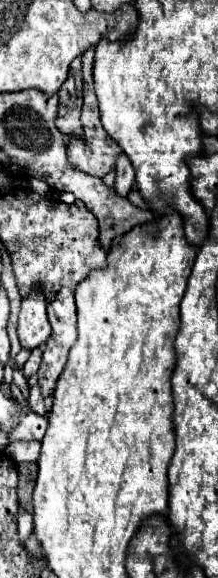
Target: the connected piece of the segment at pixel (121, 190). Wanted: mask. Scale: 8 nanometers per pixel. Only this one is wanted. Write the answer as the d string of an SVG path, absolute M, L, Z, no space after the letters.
M122 153L118 157L118 163L116 163L116 183L114 183L114 191L120 197L126 197L132 187L134 187L134 169L132 169L130 159Z

